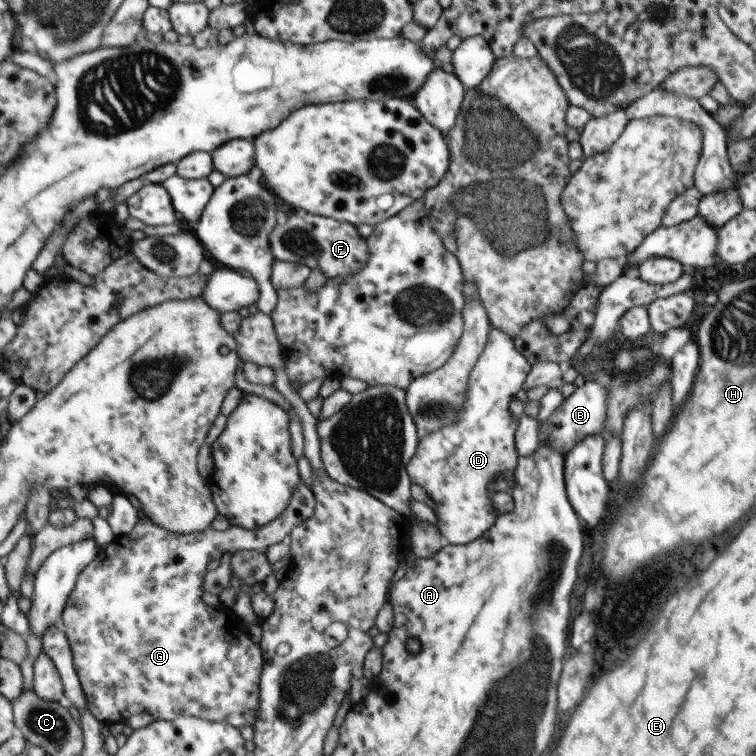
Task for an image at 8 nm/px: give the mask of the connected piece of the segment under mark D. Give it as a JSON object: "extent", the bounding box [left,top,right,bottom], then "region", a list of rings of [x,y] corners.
{"extent":[408,328,530,545],"region":[[[492,328],[489,344],[470,376],[467,402],[459,419],[426,437],[408,464],[412,481],[412,500],[429,506],[437,516],[436,526],[445,542],[465,545],[480,539],[492,527],[497,512],[488,500],[488,484],[504,471],[514,472],[516,446],[514,432],[518,422],[508,410],[510,400],[522,388],[530,372],[530,360],[502,331]]]}

